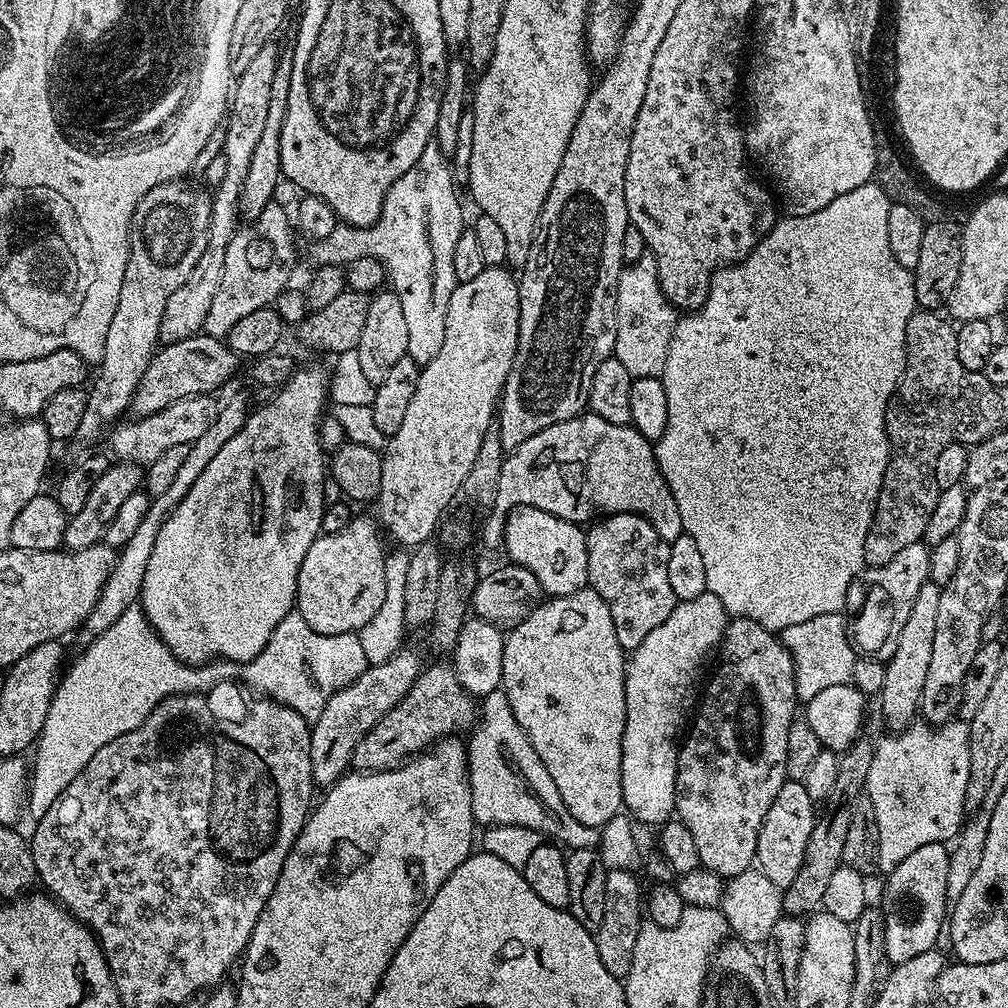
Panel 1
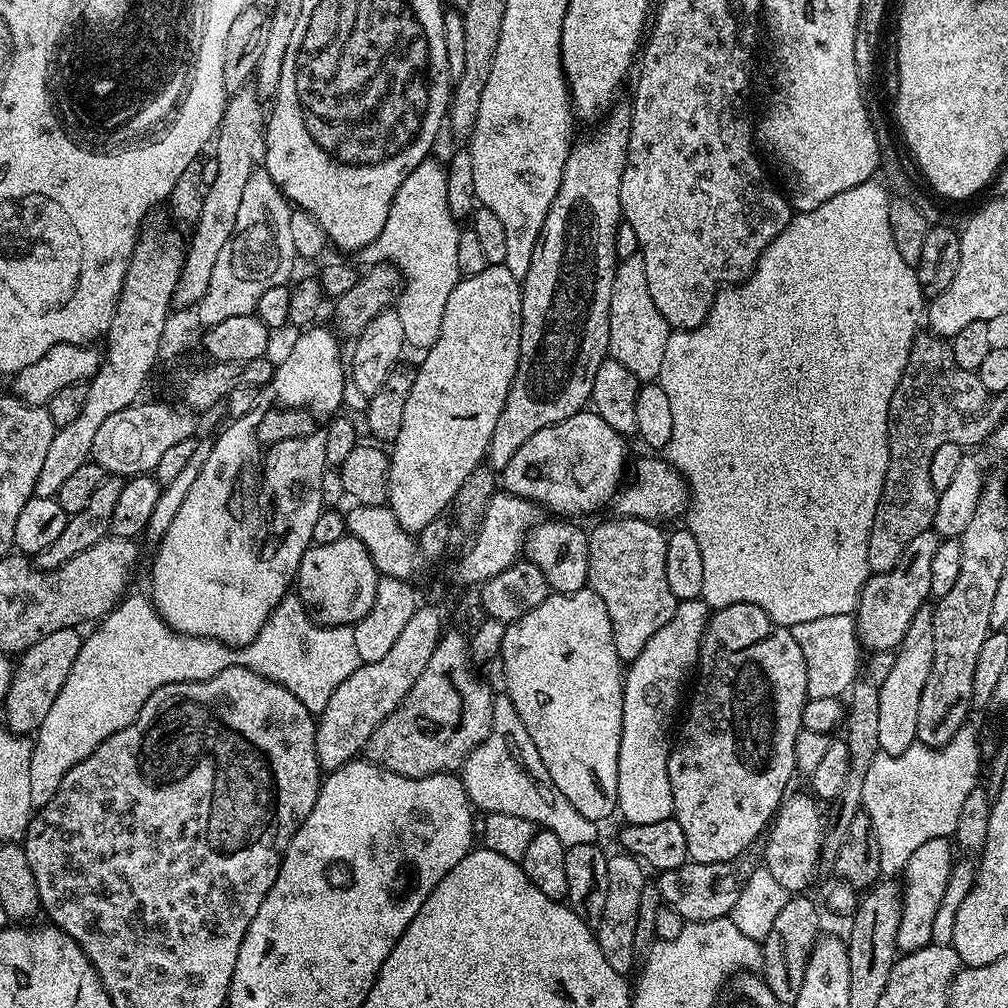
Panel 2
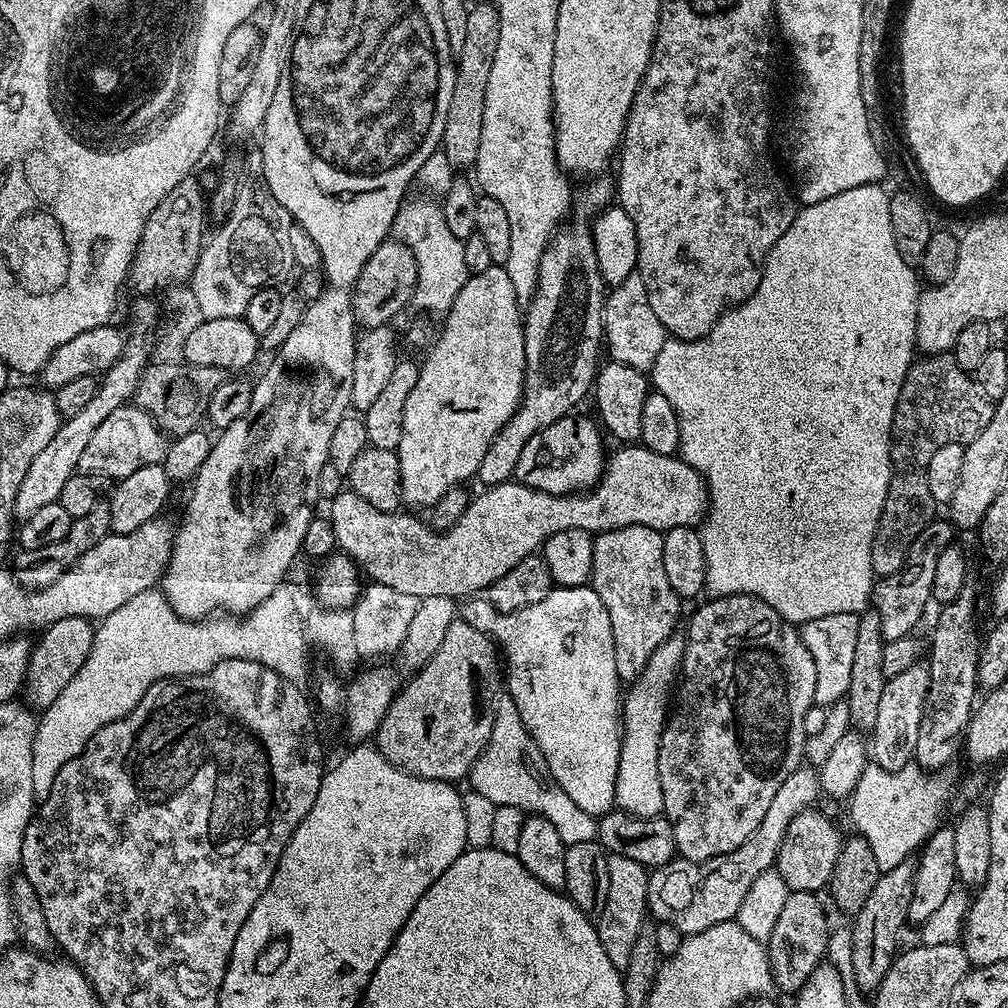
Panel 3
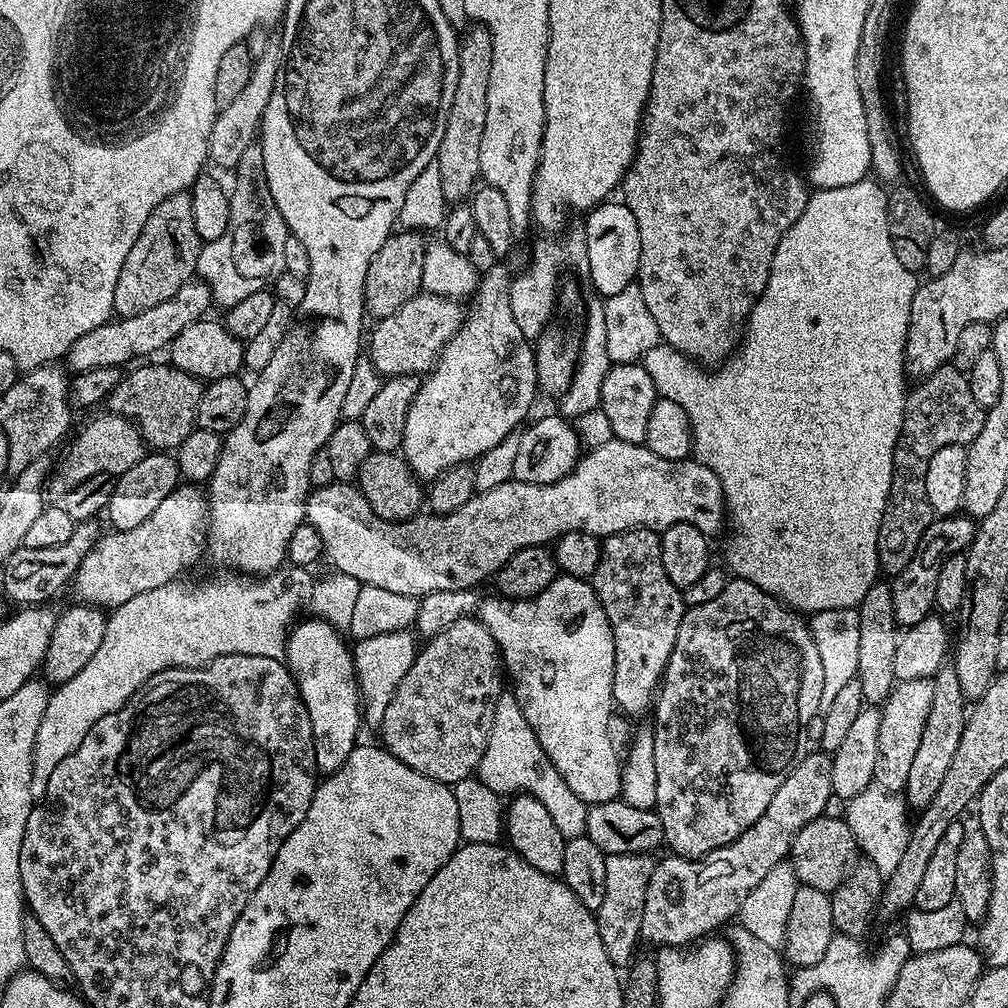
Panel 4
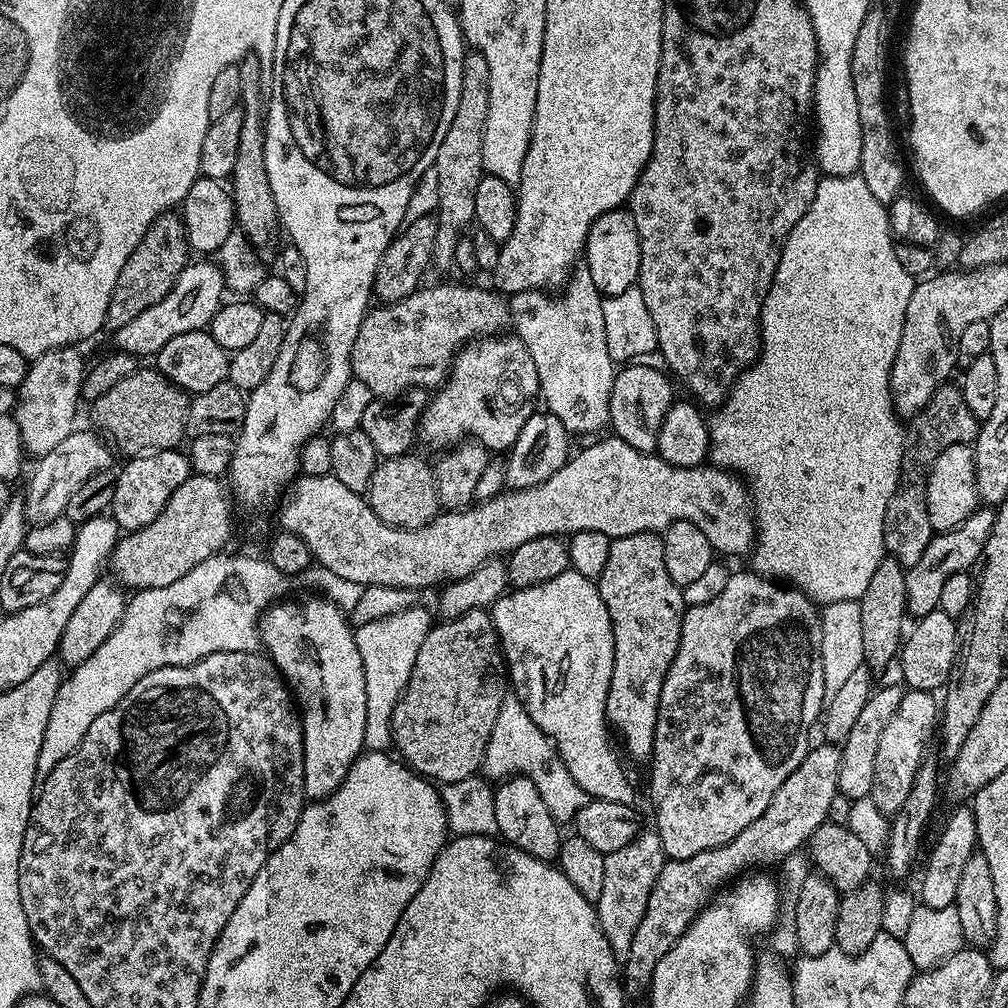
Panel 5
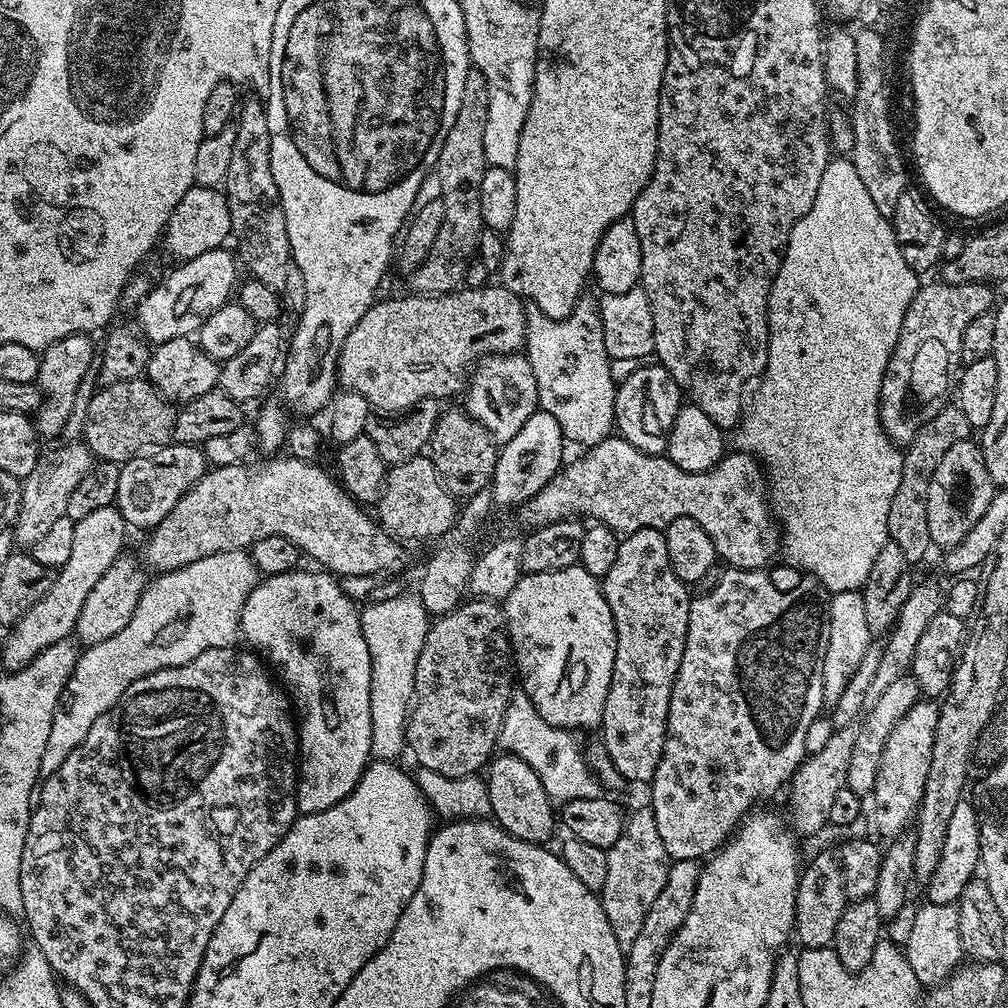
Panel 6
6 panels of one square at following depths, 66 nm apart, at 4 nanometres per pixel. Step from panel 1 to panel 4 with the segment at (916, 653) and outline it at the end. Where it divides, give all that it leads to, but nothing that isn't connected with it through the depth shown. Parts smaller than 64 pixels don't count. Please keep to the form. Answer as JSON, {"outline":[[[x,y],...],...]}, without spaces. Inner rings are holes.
{"outline":[[[902,680],[893,687],[880,708],[878,726],[878,758],[874,758],[874,784],[887,792],[903,793],[906,778],[910,778],[910,766],[922,739],[922,729],[934,703],[934,686],[931,680]]]}

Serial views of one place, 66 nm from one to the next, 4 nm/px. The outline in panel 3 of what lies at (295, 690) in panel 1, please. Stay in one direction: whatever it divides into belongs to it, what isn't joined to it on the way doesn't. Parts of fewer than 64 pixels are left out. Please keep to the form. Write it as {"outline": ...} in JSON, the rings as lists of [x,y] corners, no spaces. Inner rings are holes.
{"outline":[[[283,582],[259,604],[253,612],[239,618],[209,618],[206,620],[183,620],[170,606],[163,591],[153,590],[134,594],[130,602],[118,606],[114,614],[103,617],[95,625],[94,646],[90,646],[90,655],[82,662],[82,670],[70,678],[70,682],[62,689],[62,694],[50,702],[50,706],[39,713],[34,734],[33,781],[34,794],[37,801],[46,799],[50,794],[50,786],[54,786],[54,778],[58,778],[58,770],[70,762],[70,758],[78,758],[82,750],[110,722],[130,714],[138,702],[142,702],[142,694],[150,690],[160,680],[170,680],[177,676],[193,676],[202,674],[218,662],[227,660],[253,660],[293,682],[303,681],[308,672],[308,651],[321,648],[340,668],[348,668],[358,660],[354,650],[354,618],[346,608],[325,608],[316,599],[316,593],[304,584]]]}

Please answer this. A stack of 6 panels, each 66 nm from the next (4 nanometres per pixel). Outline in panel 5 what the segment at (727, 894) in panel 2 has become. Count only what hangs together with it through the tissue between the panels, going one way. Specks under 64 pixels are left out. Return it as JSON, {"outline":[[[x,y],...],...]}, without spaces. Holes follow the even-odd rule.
{"outline":[[[826,742],[817,749],[809,749],[806,758],[798,762],[794,774],[778,786],[778,794],[774,794],[774,798],[770,798],[770,806],[762,810],[762,818],[754,818],[738,838],[721,848],[694,854],[694,858],[665,862],[662,874],[658,874],[654,882],[654,890],[650,890],[650,902],[646,902],[646,914],[642,914],[642,922],[634,934],[630,954],[626,954],[622,961],[625,997],[640,996],[643,992],[645,995],[651,989],[652,969],[725,885],[755,869],[752,868],[755,864],[775,865],[792,851],[803,849],[814,830],[828,823],[830,802],[834,802],[840,790],[838,766],[842,766],[839,744]]]}

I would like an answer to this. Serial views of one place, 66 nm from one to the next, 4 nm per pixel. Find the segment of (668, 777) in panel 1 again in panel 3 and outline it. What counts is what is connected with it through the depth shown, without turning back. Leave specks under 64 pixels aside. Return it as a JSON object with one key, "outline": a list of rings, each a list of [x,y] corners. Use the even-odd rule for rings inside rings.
{"outline":[[[673,634],[650,654],[650,662],[642,674],[627,689],[622,700],[622,731],[620,733],[620,753],[618,754],[618,774],[616,775],[615,807],[632,816],[650,818],[663,813],[662,782],[658,778],[658,750],[662,742],[662,730],[668,723],[670,705],[674,700],[674,689],[678,684],[680,663],[684,661],[683,635]]]}

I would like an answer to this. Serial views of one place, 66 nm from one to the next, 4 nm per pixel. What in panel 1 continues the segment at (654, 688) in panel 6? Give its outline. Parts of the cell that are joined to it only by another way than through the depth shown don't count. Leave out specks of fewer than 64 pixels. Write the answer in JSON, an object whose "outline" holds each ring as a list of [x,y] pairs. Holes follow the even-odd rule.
{"outline":[[[636,512],[605,515],[587,529],[588,582],[602,602],[610,606],[614,634],[618,634],[618,642],[625,650],[642,646],[646,634],[666,622],[670,610],[678,603],[674,590],[670,590],[670,577],[666,575],[668,545],[669,541],[660,537],[649,520]]]}

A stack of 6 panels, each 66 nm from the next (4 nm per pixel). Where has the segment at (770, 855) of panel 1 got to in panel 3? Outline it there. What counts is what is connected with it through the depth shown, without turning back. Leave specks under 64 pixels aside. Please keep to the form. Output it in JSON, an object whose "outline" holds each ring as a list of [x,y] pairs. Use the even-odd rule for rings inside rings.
{"outline":[[[815,807],[798,814],[798,818],[794,818],[790,826],[786,826],[786,836],[782,838],[774,869],[788,889],[794,892],[819,893],[820,888],[827,889],[831,885],[842,843],[842,835],[840,836],[836,826],[833,820],[823,816]]]}

